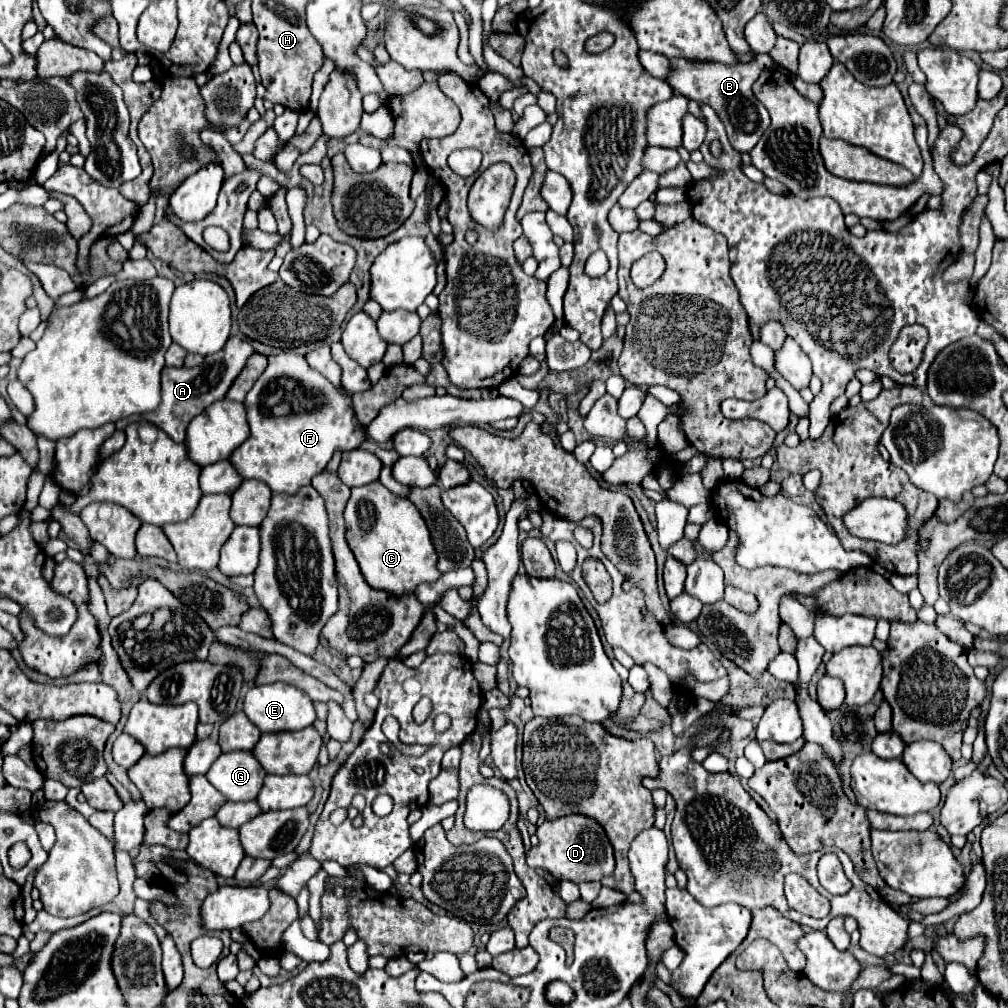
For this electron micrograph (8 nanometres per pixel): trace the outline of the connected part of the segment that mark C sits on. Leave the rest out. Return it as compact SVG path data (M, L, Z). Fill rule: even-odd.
M380 481L352 488L352 496L344 510L346 518L346 540L356 556L364 580L370 588L380 588L392 596L412 594L422 582L436 582L440 578L438 556L430 540L428 526L420 516L418 508L408 500L388 492ZM366 502L374 506L374 524L370 532L358 526L358 506ZM380 502L380 506L378 506Z

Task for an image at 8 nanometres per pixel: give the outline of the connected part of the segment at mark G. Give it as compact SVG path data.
M252 752L222 754L206 774L214 788L218 788L222 796L232 802L256 800L264 776L266 772Z

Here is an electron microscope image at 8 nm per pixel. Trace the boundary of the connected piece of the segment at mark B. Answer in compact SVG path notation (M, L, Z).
M756 54L752 62L736 64L736 66L712 64L712 62L700 64L700 62L688 62L682 58L670 58L670 60L672 60L672 72L666 82L674 90L678 90L682 96L710 104L718 112L720 120L724 122L732 148L738 152L750 152L758 144L762 132L770 126L768 110L756 100L752 92L752 84L758 80L764 68L774 66L772 58L768 54Z

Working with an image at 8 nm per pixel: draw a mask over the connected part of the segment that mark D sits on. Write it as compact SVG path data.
M570 814L556 820L546 820L536 830L540 844L526 852L526 862L532 868L546 868L556 880L570 880L574 884L600 882L604 876L614 874L612 844L606 840L604 828L586 816Z

